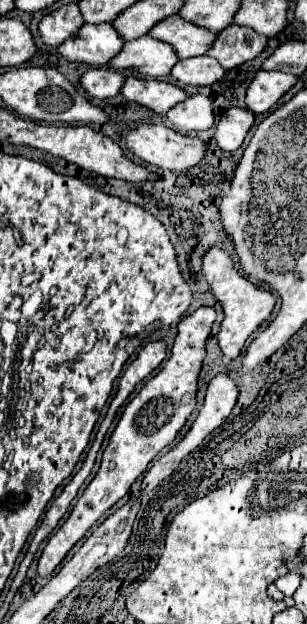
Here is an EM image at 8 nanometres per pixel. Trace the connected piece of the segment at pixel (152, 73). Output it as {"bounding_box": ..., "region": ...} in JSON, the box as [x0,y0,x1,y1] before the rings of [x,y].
{"bounding_box":[108,35,180,79],"region":[[[144,35],[136,41],[126,41],[124,51],[120,51],[108,67],[116,71],[138,71],[152,79],[164,79],[178,61],[180,59],[172,45]]]}

